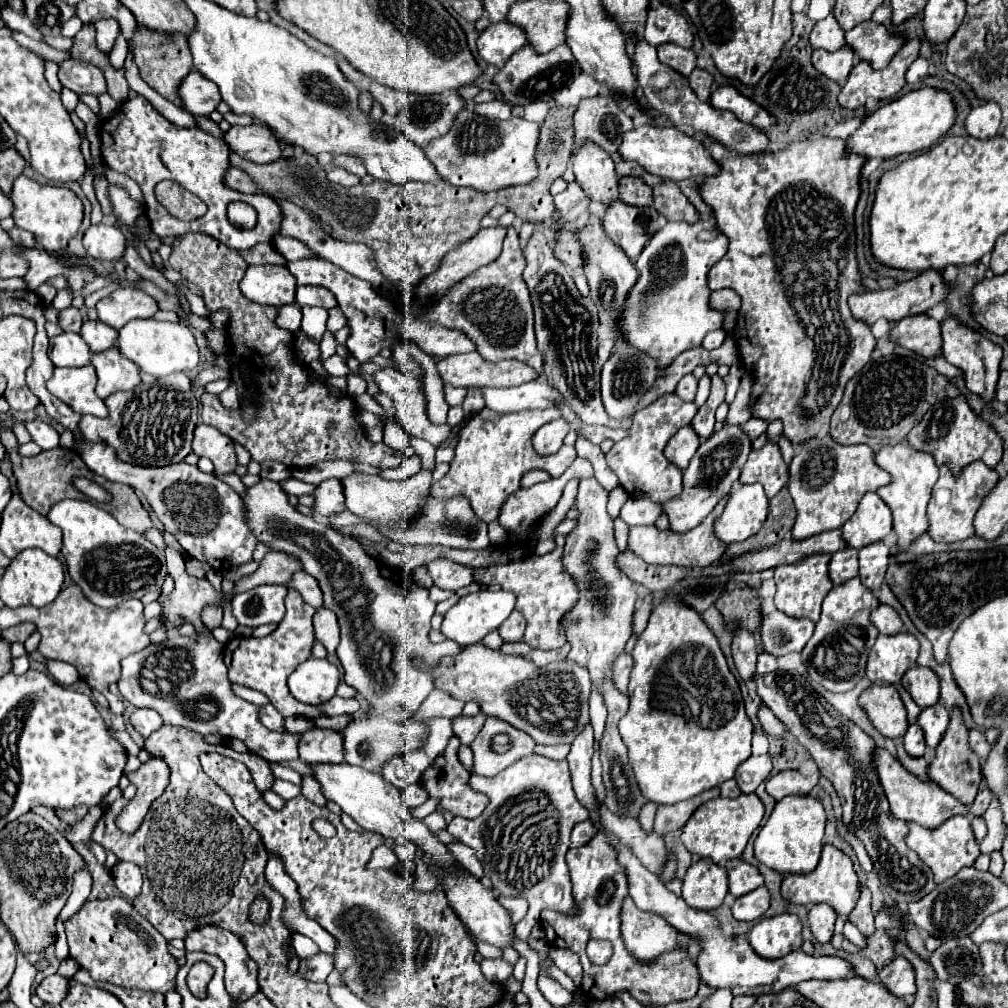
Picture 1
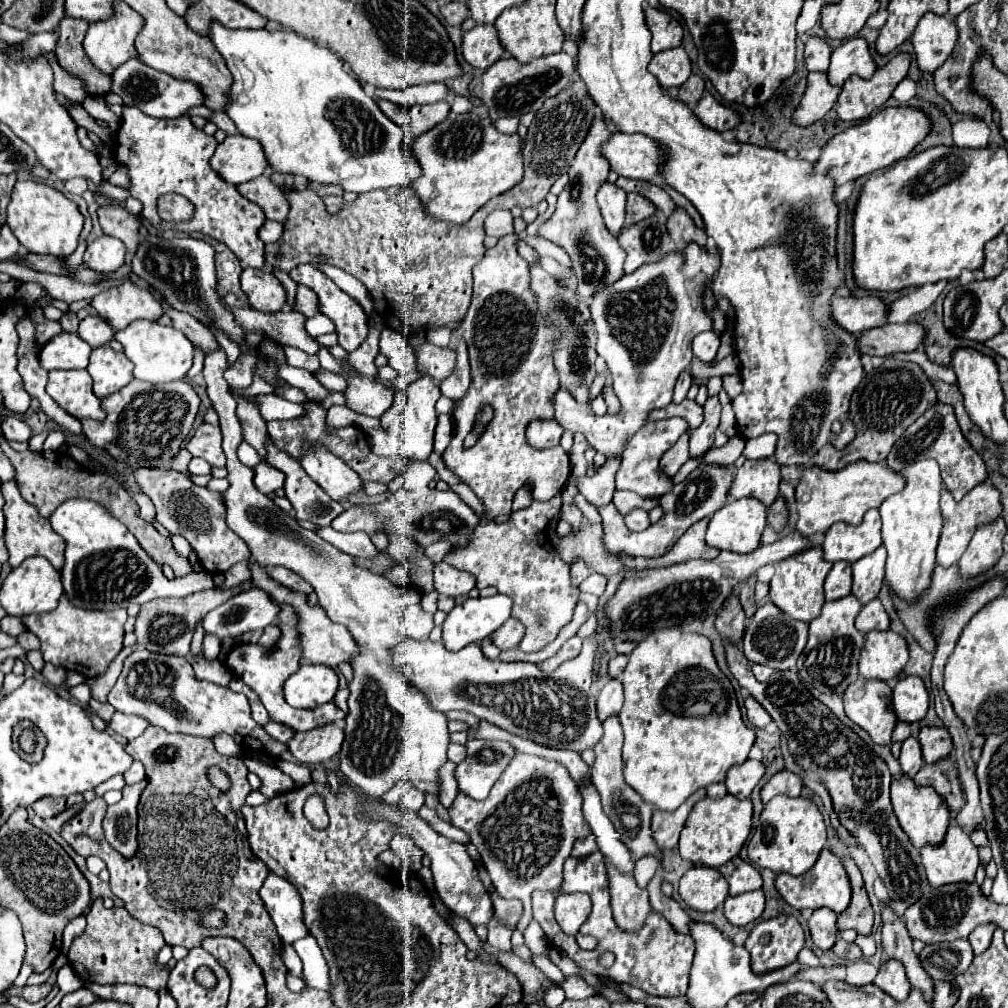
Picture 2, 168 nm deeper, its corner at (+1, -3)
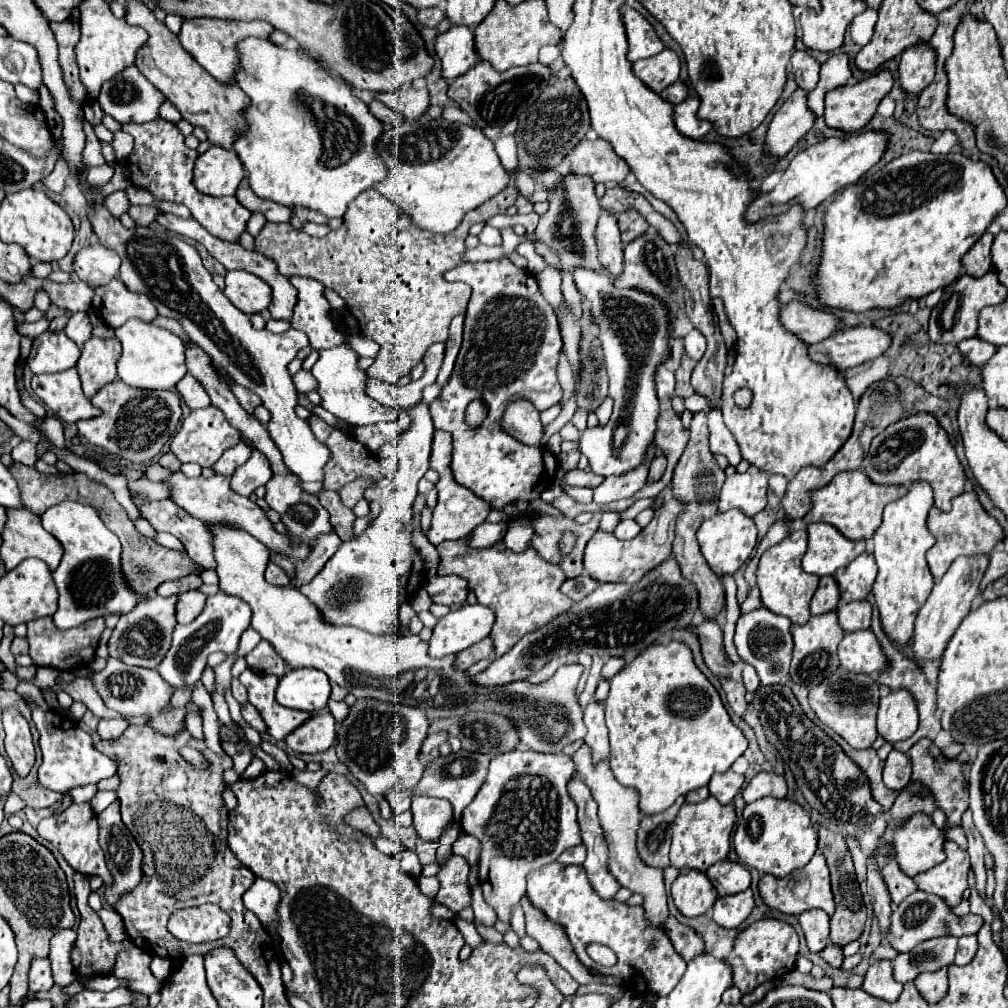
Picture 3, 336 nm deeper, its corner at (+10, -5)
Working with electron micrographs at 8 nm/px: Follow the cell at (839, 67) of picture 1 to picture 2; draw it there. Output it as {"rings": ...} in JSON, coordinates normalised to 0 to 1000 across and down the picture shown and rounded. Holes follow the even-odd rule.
{"rings":[[[803,72],[803,80],[801,80],[801,88],[795,96],[793,106],[787,112],[787,122],[793,126],[803,126],[811,120],[814,120],[818,116],[818,112],[822,112],[830,100],[832,88],[824,86],[820,82],[820,74],[813,74],[813,72]]]}

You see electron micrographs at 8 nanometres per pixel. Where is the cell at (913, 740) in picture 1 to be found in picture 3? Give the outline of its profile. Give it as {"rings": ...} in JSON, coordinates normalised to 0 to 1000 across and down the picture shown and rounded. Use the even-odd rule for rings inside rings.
{"rings":[[[885,743],[877,759],[877,779],[893,785],[903,777],[903,753],[899,747]]]}

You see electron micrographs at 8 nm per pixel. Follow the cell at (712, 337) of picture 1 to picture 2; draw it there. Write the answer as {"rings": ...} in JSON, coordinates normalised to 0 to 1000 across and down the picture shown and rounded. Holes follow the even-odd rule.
{"rings":[[[697,328],[688,336],[688,352],[693,358],[707,358],[713,346],[713,334],[707,328]]]}

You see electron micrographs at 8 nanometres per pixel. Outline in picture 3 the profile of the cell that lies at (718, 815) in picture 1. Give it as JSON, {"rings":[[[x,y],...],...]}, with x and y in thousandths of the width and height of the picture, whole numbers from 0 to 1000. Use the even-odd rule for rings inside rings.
{"rings":[[[708,791],[696,797],[679,797],[667,818],[667,844],[665,856],[671,862],[692,862],[700,864],[712,854],[718,854],[724,844],[724,828],[730,816],[728,799],[714,799]]]}

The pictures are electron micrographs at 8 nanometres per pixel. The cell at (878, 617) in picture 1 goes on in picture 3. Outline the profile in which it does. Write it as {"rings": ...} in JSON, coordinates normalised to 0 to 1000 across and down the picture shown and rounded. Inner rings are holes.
{"rings":[[[845,596],[829,604],[833,620],[837,626],[863,624],[865,618],[865,600],[861,596]]]}

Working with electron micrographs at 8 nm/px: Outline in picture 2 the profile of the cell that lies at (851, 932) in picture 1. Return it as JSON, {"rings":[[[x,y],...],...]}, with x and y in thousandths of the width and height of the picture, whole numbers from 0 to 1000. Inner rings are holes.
{"rings":[[[860,928],[860,930],[850,930],[848,932],[848,936],[854,939],[854,943],[856,943],[856,947],[858,949],[864,949],[864,947],[868,947],[868,932],[864,930],[864,928]]]}

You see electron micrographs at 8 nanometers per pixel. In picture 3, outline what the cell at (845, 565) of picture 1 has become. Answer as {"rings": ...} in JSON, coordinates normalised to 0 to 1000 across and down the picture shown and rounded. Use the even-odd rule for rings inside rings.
{"rings":[[[825,570],[813,572],[813,580],[812,580],[812,584],[806,592],[806,598],[804,598],[806,610],[829,604],[831,596],[833,596],[833,584],[831,584],[831,578],[827,576],[827,572]]]}

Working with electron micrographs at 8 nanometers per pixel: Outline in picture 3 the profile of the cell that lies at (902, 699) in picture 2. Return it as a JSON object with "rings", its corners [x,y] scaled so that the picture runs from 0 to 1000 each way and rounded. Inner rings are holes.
{"rings":[[[899,684],[883,686],[879,691],[873,691],[871,699],[871,727],[883,735],[901,733],[911,721],[911,703],[907,693]]]}

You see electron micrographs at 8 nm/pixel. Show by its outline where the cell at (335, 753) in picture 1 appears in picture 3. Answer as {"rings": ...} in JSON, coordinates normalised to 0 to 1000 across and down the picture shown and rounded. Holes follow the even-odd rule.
{"rings":[[[317,705],[304,717],[300,717],[296,723],[292,723],[284,731],[284,739],[292,747],[313,749],[325,745],[331,733],[333,733],[331,711],[325,705]]]}

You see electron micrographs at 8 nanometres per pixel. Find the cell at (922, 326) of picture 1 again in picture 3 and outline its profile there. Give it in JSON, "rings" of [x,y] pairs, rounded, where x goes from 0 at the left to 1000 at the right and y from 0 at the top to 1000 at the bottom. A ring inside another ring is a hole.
{"rings":[[[843,324],[829,332],[804,342],[804,354],[817,362],[827,362],[833,368],[867,358],[883,346],[883,332],[871,324]]]}

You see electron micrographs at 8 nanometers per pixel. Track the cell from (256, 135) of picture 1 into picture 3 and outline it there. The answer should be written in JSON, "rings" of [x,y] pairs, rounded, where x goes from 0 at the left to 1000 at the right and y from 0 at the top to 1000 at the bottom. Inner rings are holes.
{"rings":[[[210,144],[194,158],[192,184],[212,195],[232,193],[242,176],[242,164],[236,160],[236,152]]]}

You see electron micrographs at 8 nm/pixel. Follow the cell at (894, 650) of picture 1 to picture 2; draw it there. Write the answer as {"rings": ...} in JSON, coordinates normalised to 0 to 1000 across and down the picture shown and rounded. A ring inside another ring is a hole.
{"rings":[[[884,624],[858,628],[858,638],[852,652],[852,670],[858,674],[880,676],[890,672],[900,658],[900,638]]]}

